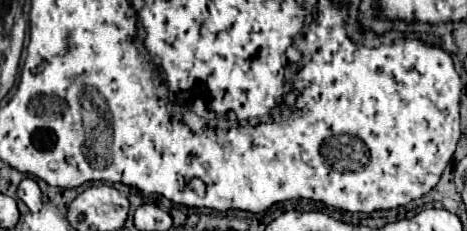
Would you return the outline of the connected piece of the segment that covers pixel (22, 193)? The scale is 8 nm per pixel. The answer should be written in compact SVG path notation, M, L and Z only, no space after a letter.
M25 178L25 180L19 184L17 196L27 204L27 208L29 208L31 212L41 210L41 206L43 206L43 202L41 202L41 190L39 190L39 186L37 186L37 182L35 182L33 178Z

